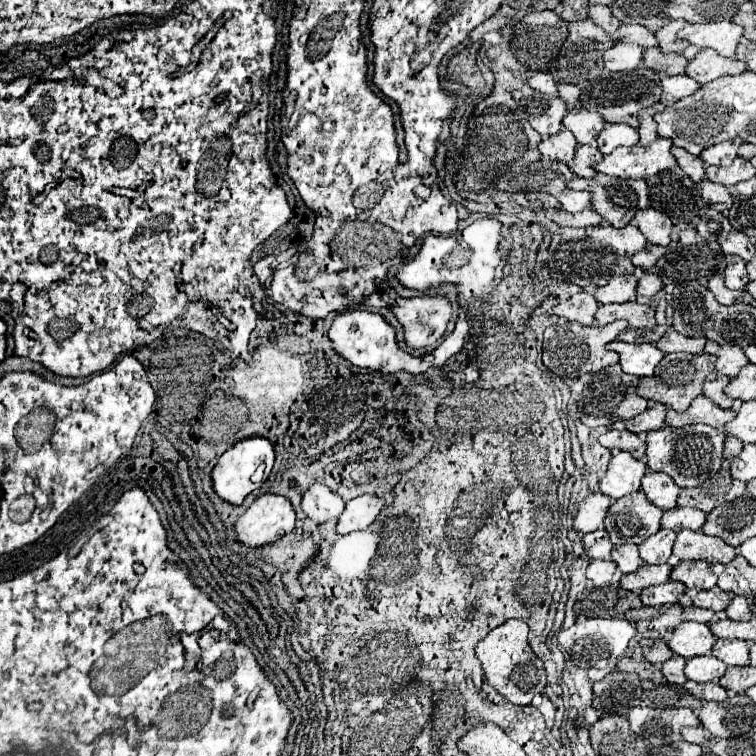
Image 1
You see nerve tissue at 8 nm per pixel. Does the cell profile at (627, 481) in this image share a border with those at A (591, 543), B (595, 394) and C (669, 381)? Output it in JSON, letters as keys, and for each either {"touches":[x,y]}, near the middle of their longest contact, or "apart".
{"A":"apart","B":"apart","C":"apart"}

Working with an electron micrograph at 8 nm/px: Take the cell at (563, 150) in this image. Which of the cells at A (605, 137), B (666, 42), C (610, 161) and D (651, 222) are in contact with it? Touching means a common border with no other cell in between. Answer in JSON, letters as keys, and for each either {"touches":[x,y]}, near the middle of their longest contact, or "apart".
{"A":"apart","B":"apart","C":"apart","D":"apart"}

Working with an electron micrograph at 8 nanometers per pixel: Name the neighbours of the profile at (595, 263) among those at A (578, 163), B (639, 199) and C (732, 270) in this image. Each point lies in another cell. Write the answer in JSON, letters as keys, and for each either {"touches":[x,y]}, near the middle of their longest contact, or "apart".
{"A":"apart","B":{"touches":[618,227]},"C":"apart"}

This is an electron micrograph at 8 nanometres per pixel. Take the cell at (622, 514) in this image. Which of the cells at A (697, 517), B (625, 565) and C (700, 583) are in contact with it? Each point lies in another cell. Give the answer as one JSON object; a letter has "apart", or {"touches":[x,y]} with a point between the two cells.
{"A":{"touches":[660,519]},"B":{"touches":[627,543]},"C":"apart"}

